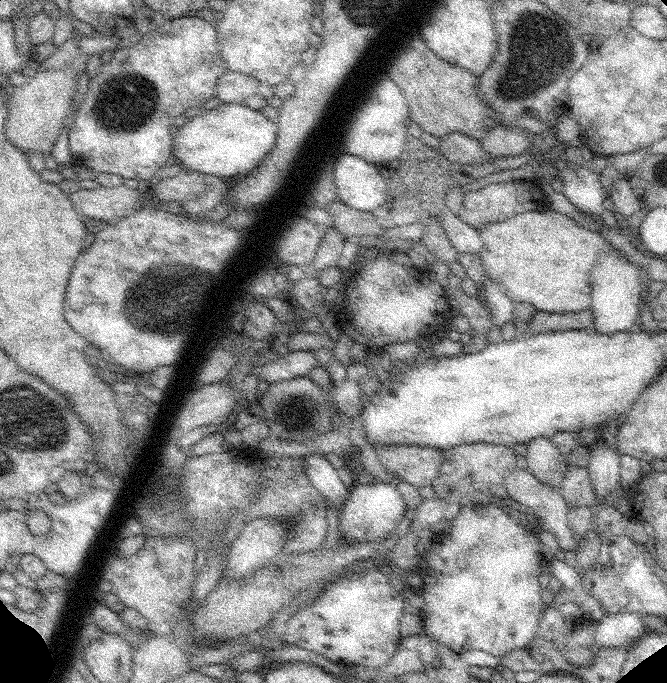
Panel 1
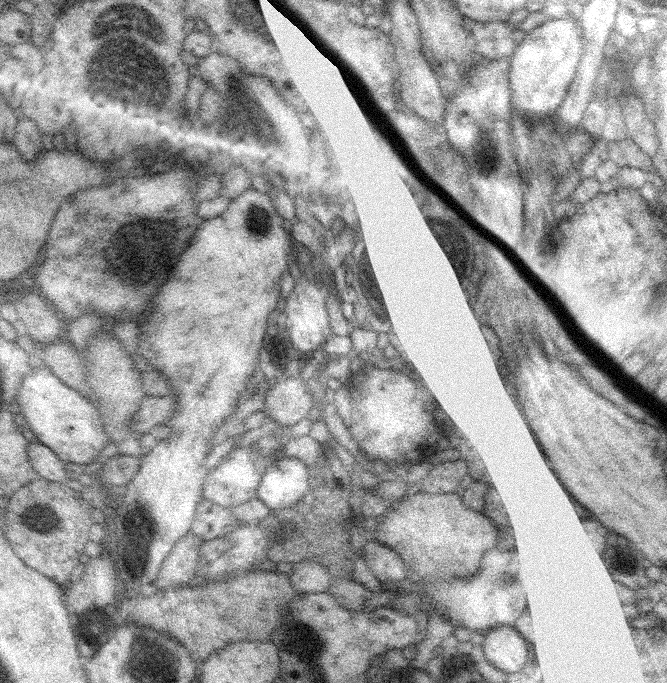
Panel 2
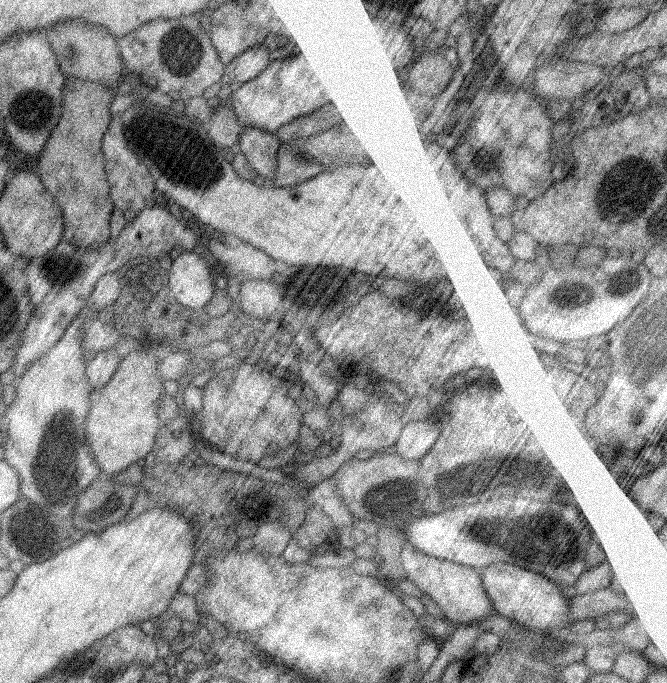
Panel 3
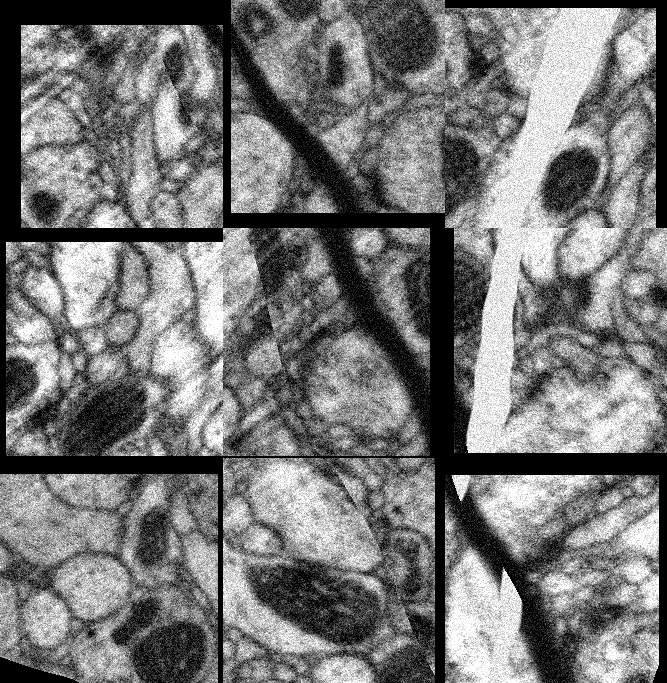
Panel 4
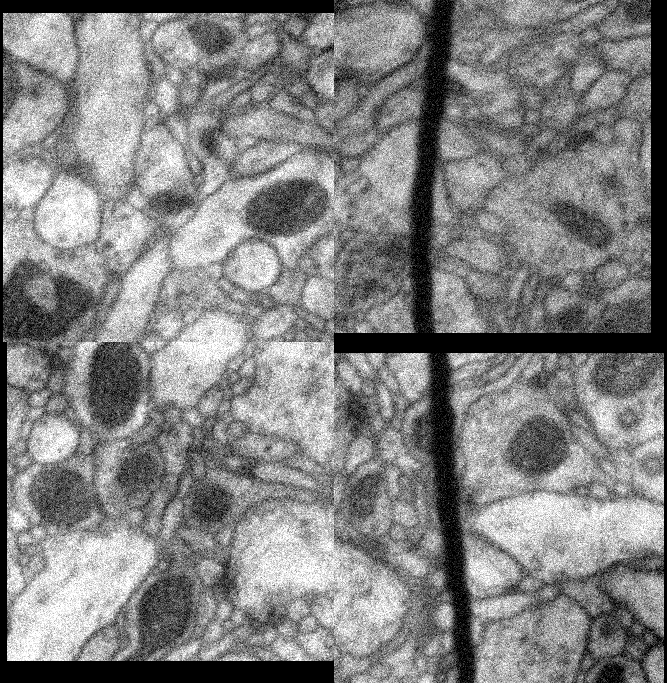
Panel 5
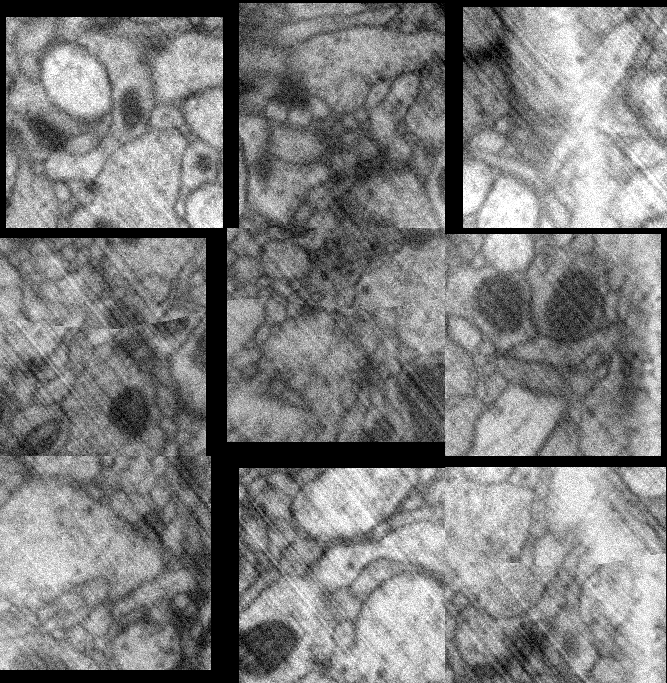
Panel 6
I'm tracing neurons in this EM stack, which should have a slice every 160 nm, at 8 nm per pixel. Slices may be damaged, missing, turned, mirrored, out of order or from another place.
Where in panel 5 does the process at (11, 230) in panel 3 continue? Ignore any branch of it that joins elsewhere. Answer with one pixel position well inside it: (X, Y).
(68, 218)

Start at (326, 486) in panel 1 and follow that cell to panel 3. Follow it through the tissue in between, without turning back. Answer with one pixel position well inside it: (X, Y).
(415, 438)

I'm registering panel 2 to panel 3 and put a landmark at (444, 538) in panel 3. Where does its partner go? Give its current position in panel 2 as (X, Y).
(500, 185)

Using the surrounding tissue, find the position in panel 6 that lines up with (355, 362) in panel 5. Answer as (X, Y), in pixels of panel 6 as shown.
(358, 323)

